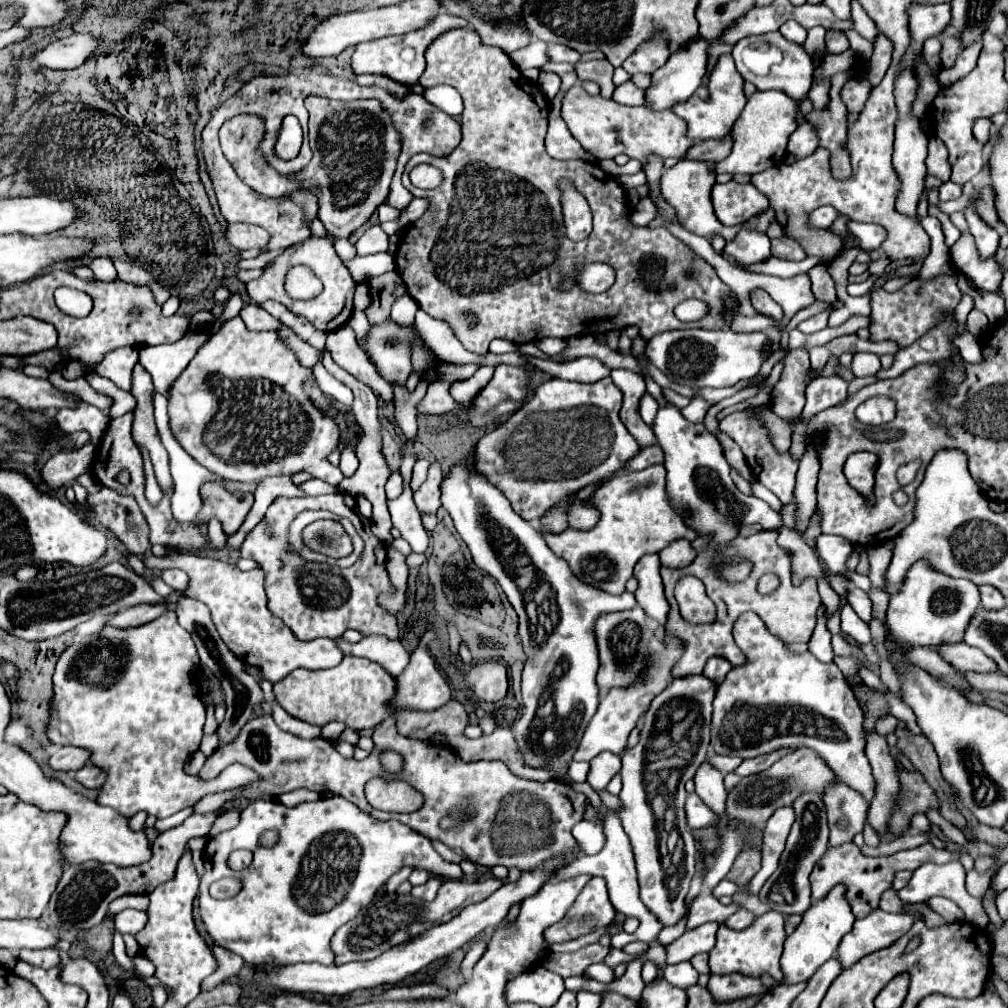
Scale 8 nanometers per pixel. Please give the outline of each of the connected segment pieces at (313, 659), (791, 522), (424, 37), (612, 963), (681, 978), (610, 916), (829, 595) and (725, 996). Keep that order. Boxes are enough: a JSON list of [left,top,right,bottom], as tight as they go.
[[143,553,343,683],[779,503,797,527],[353,13,469,87],[603,948,643,969],[665,961,699,989],[543,877,615,943],[817,577,839,617],[707,975,767,1003]]

